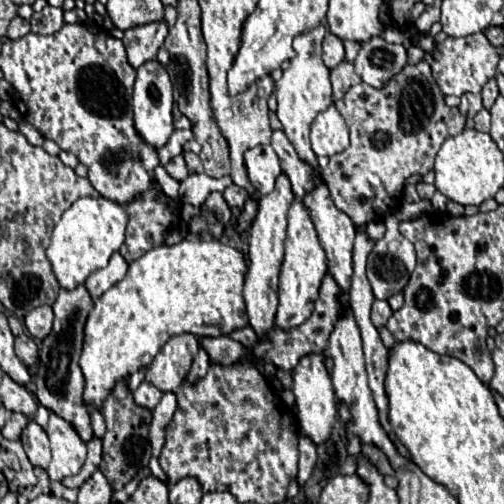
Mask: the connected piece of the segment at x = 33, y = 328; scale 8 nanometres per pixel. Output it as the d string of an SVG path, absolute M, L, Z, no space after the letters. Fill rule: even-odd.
M37 306L25 316L25 326L29 334L37 340L43 340L51 332L51 324L53 324L51 306Z

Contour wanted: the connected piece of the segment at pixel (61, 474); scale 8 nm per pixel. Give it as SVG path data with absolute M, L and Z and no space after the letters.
M53 414L49 416L47 436L51 440L53 460L47 468L47 474L51 480L63 480L67 476L75 476L81 466L85 464L87 446L79 438L79 434L73 430L71 424L67 424L61 416Z

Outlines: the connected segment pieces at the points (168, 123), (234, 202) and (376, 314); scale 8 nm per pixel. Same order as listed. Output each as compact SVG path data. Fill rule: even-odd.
M147 60L147 64L139 66L137 78L135 78L135 88L133 88L135 128L153 148L161 148L173 132L173 116L171 116L173 90L171 88L173 86L171 86L171 80L169 80L163 64L159 64L157 60Z
M235 184L229 186L229 188L225 188L223 196L225 196L225 200L227 200L227 204L229 204L231 208L243 208L243 204L245 204L245 200L247 200L245 190L239 188L239 186L235 186Z
M375 300L373 308L371 308L371 322L375 324L375 328L385 326L387 320L389 320L389 316L391 316L391 312L393 310L389 308L389 304L385 300Z

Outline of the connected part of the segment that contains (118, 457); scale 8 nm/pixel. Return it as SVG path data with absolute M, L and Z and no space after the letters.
M127 378L117 380L111 388L109 396L105 398L101 412L107 422L107 432L103 436L103 460L101 472L109 480L113 490L121 490L129 480L137 476L137 472L149 464L151 458L151 444L149 444L149 424L151 424L151 410L139 408L133 400L131 390L127 388Z

